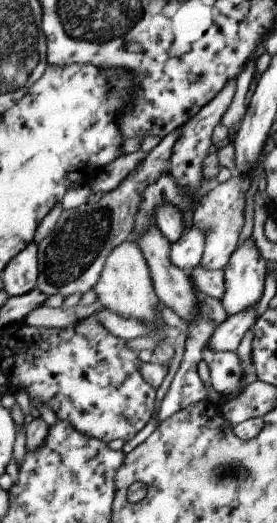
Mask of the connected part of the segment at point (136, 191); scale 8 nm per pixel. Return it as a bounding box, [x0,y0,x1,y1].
[36,128,180,297]

